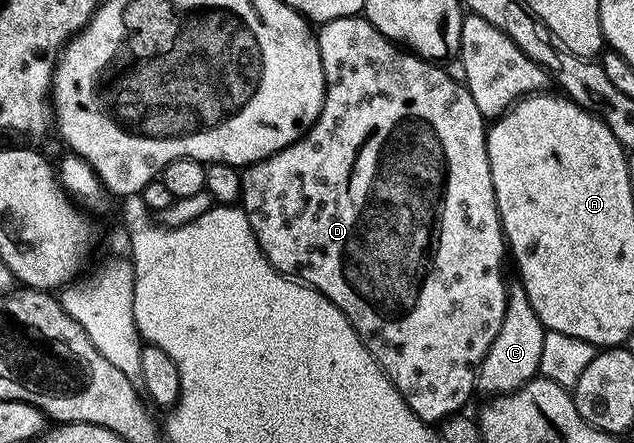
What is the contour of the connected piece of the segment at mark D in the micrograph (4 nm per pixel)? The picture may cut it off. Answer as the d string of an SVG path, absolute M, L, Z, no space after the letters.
M354 16L346 18L331 19L324 23L316 31L317 47L319 48L319 56L323 64L323 76L325 77L325 99L323 100L323 108L319 112L319 116L315 120L315 124L305 133L300 140L292 142L287 148L280 150L278 154L267 156L263 160L253 162L250 166L244 167L240 171L241 176L241 195L240 205L245 211L247 220L251 224L251 228L255 232L255 240L259 244L259 248L265 253L265 258L273 265L279 273L291 278L296 278L305 283L306 286L312 286L314 290L319 291L323 296L327 296L327 300L331 300L331 304L335 304L335 308L339 308L339 312L343 312L343 316L347 316L347 320L355 328L355 332L363 340L363 344L371 352L371 356L375 356L375 360L383 368L383 372L391 380L391 384L395 384L395 388L399 392L399 396L403 396L403 400L411 408L411 412L415 412L415 416L419 416L419 420L430 424L440 424L443 419L448 418L451 414L456 414L462 409L461 406L468 400L472 394L475 394L477 384L477 371L481 368L481 358L487 356L488 349L491 348L492 341L499 333L501 323L503 323L504 310L507 308L509 295L507 293L507 285L505 286L505 274L501 271L501 261L507 258L507 243L501 228L501 217L497 211L497 201L495 200L495 188L491 180L491 168L489 167L489 157L487 156L487 144L485 136L487 133L487 119L479 112L479 108L475 108L475 100L471 100L471 92L460 81L457 82L444 69L444 65L435 62L426 62L424 58L418 58L416 54L392 43L389 39L375 29L369 19L364 16Z

